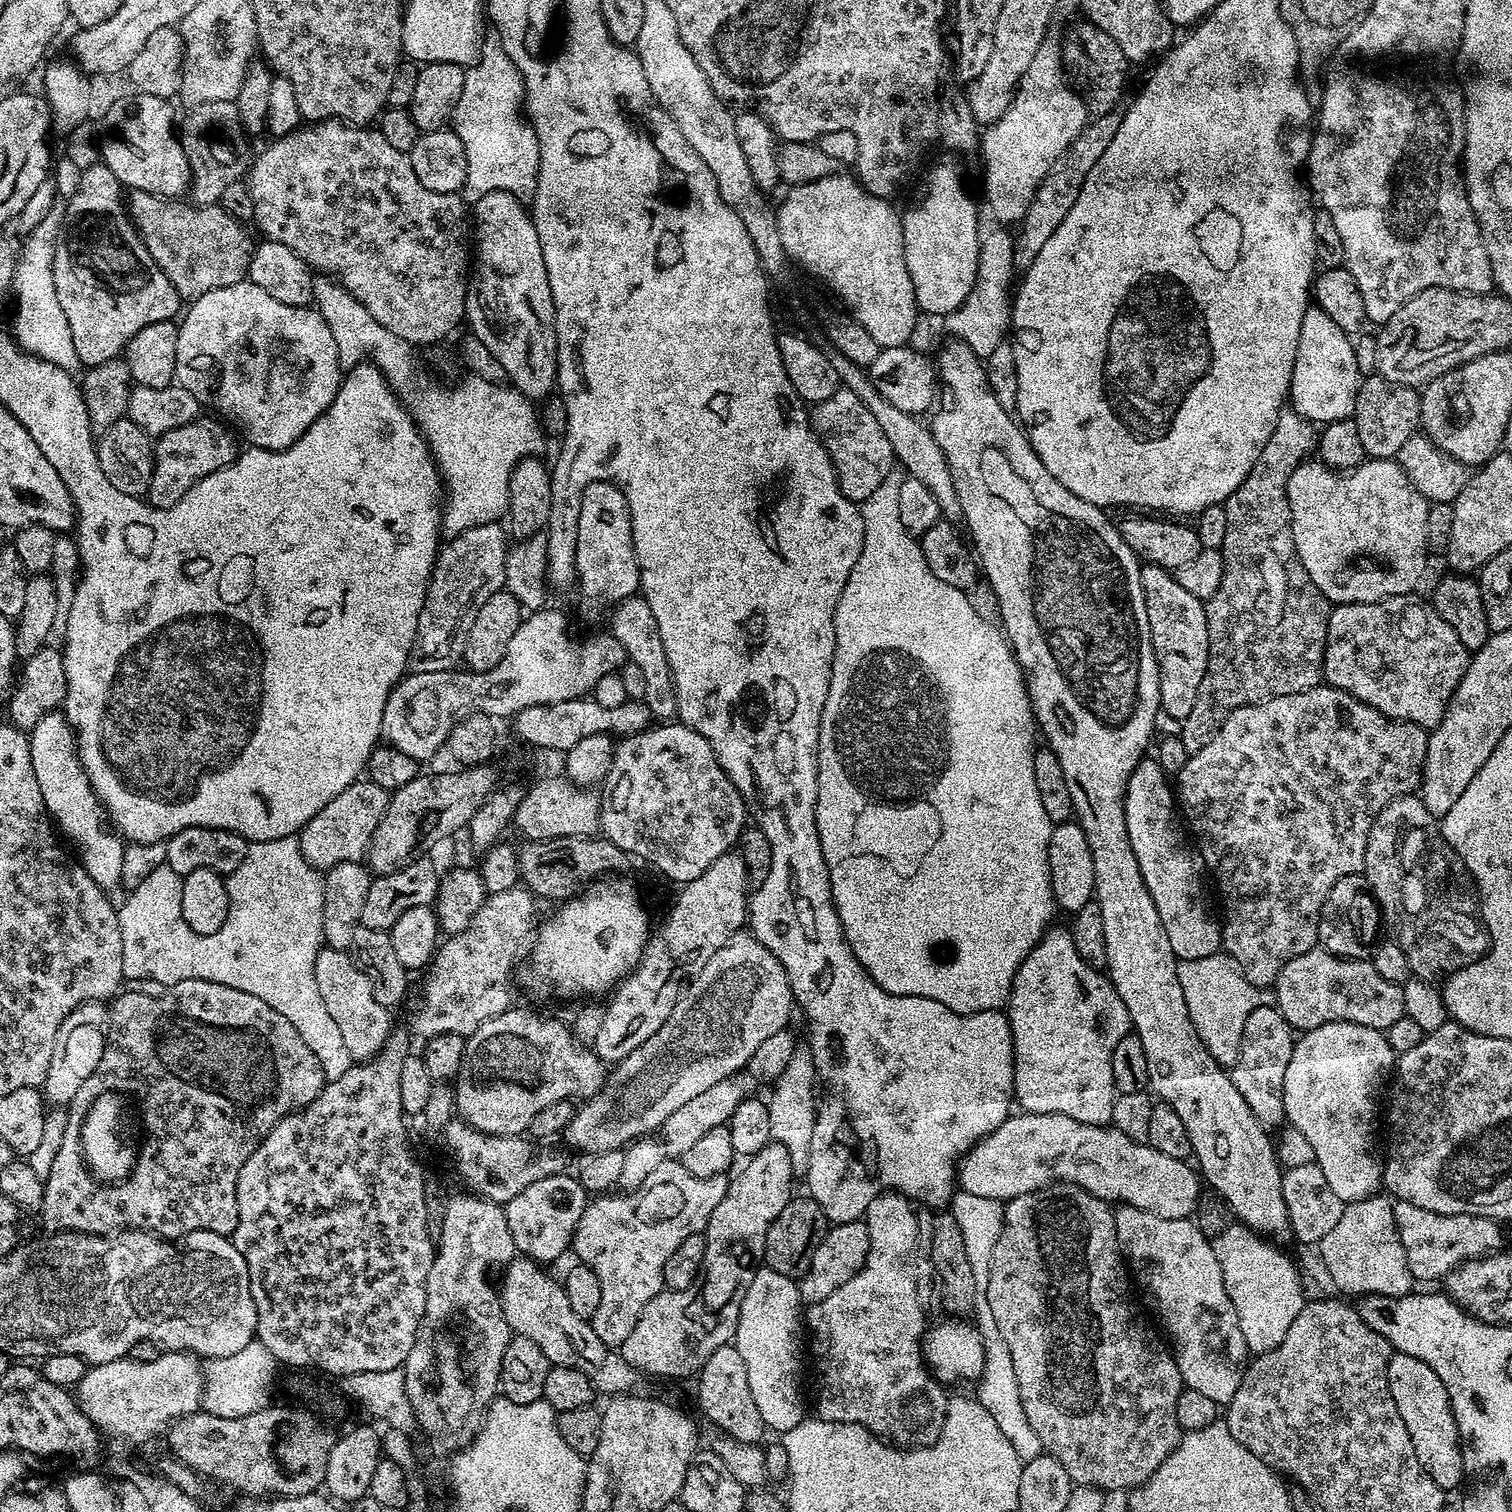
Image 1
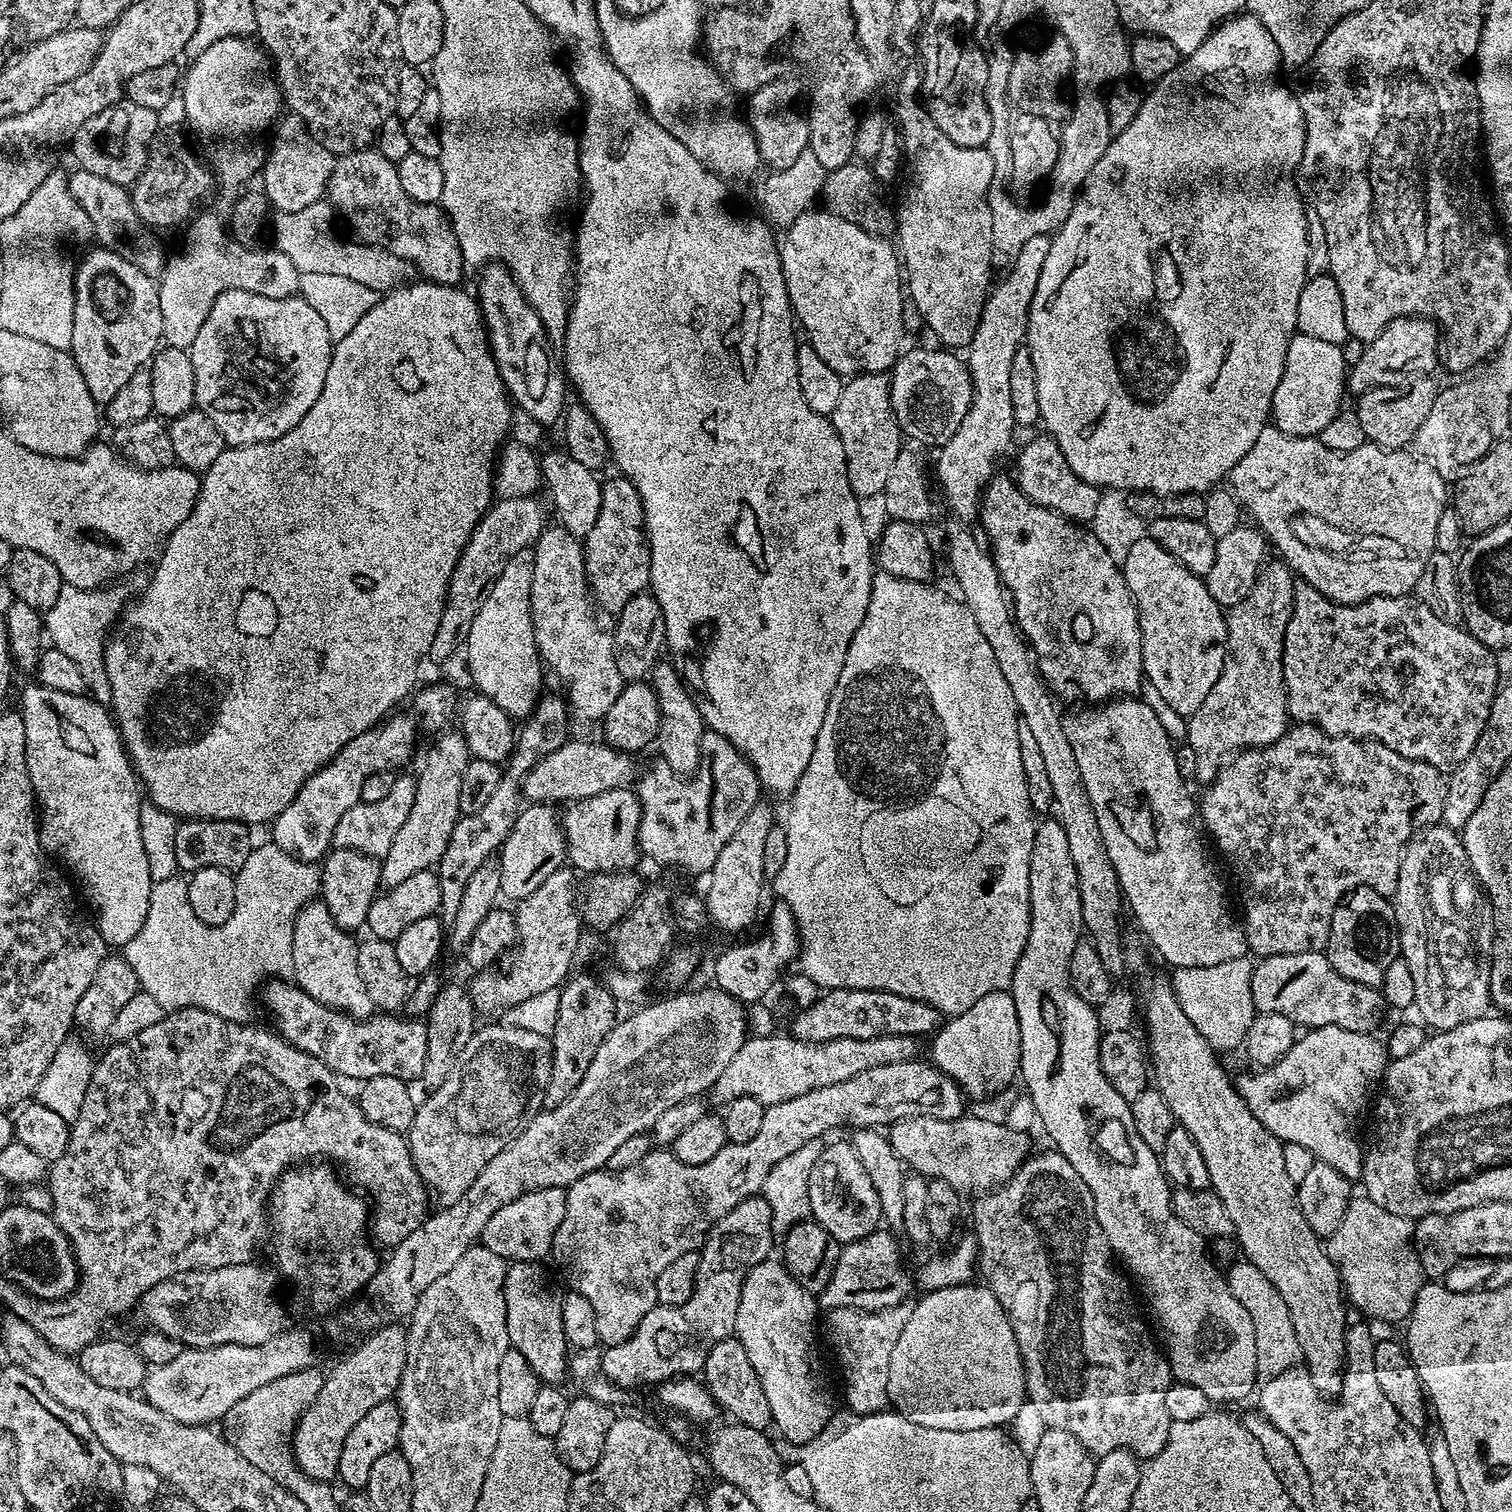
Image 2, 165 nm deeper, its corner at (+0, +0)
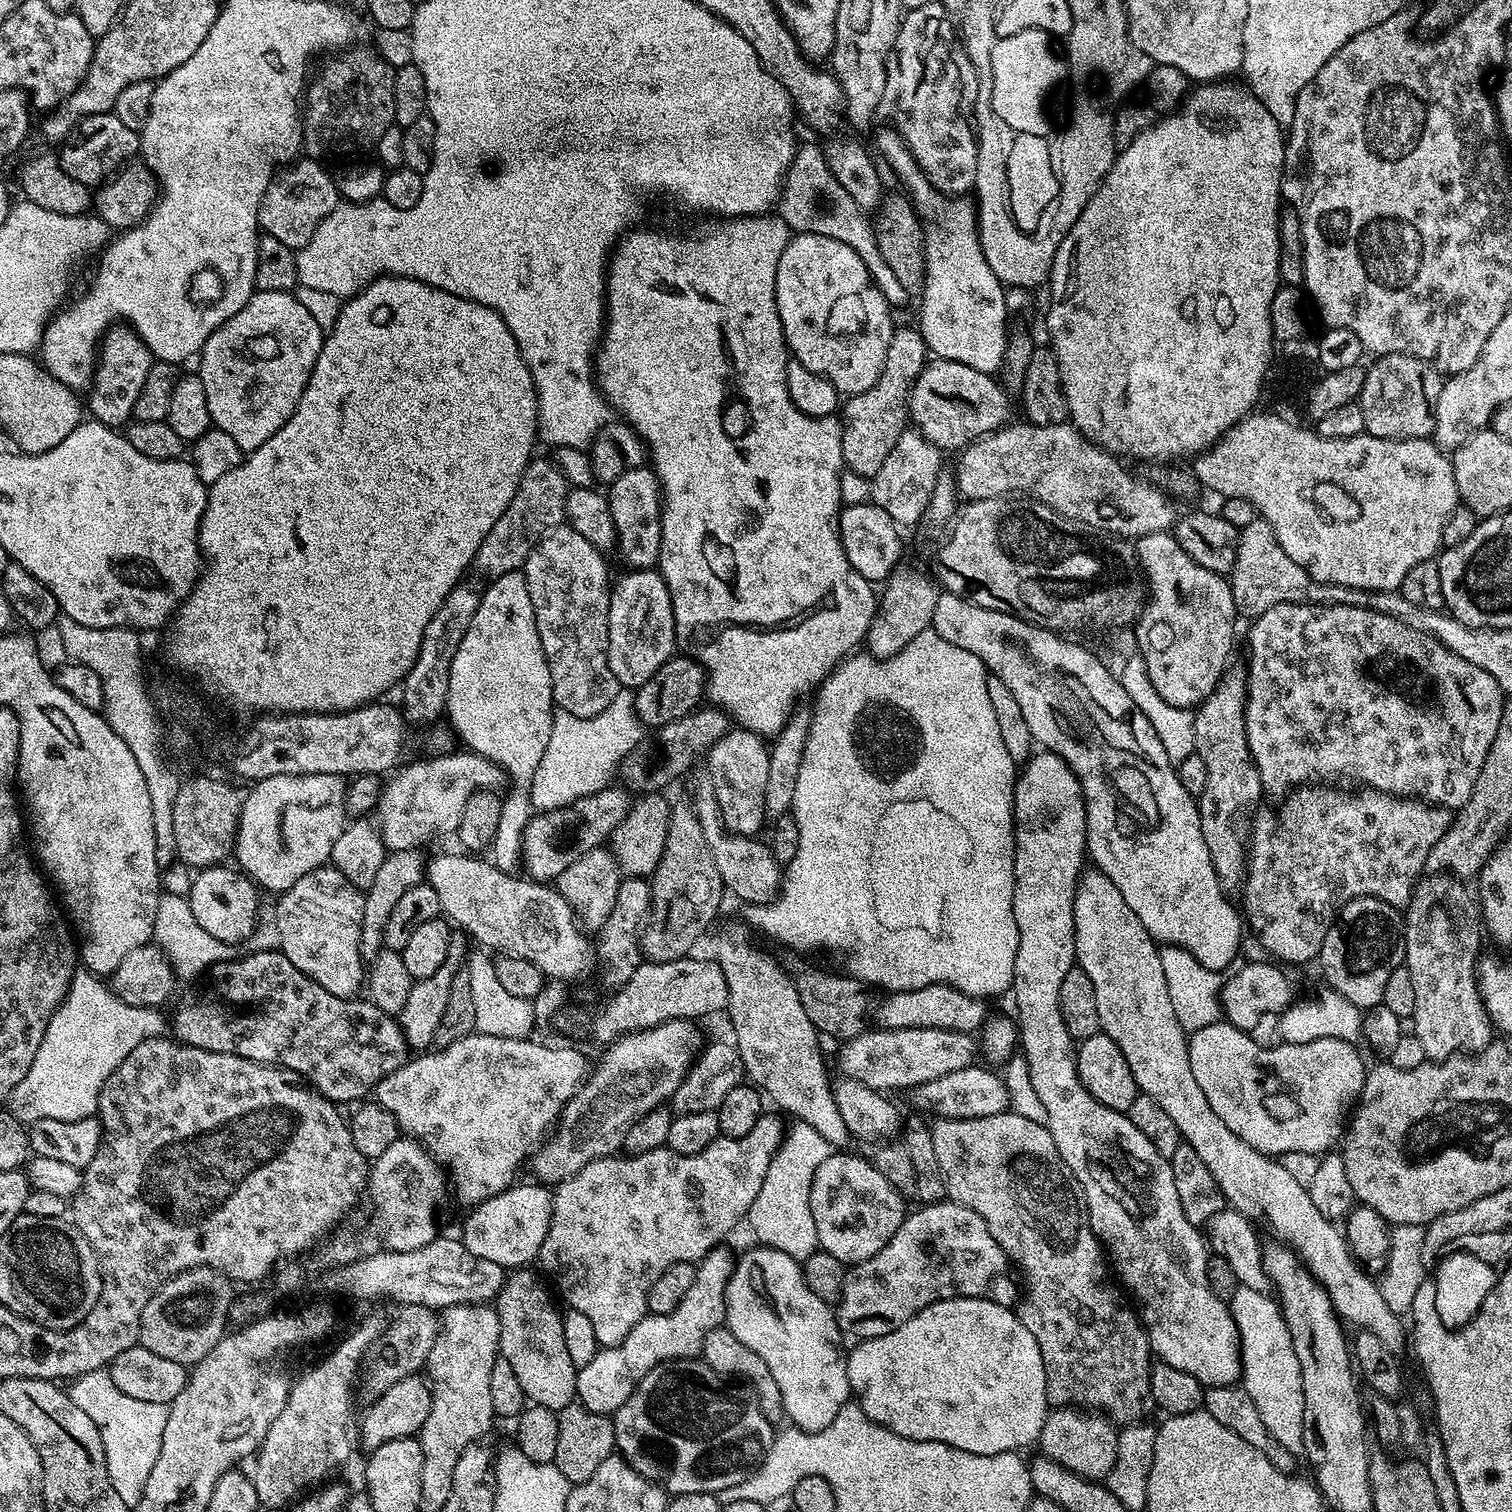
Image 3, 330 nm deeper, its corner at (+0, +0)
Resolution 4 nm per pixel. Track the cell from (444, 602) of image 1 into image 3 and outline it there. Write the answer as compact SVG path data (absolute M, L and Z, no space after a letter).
M551 459L529 460L528 468L524 471L524 477L520 480L510 506L502 510L502 518L494 522L490 534L486 534L482 546L478 546L478 554L474 561L475 571L485 572L488 578L495 578L504 572L523 569L526 558L536 543L551 529L565 523L564 511L569 491L567 478Z

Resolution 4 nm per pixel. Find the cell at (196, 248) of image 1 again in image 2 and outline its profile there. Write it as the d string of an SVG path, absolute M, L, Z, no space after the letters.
M77 167L76 173L68 176L70 195L82 210L86 210L86 218L90 218L95 239L103 247L111 248L122 258L134 262L144 273L153 278L164 271L166 255L155 231L144 224L134 208L131 191L125 185L109 182L106 178L98 178L98 174L90 174L84 168Z

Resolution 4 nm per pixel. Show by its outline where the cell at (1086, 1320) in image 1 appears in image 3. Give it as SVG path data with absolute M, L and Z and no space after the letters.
M1013 1110L994 1114L992 1117L966 1117L964 1120L936 1118L931 1121L930 1127L934 1142L934 1158L938 1158L938 1166L942 1166L942 1178L947 1199L953 1204L961 1204L974 1210L974 1214L978 1214L978 1218L982 1218L982 1222L986 1222L986 1230L990 1230L990 1234L994 1234L994 1242L998 1242L998 1246L1002 1246L1002 1250L1008 1255L1009 1261L1014 1265L1015 1271L1022 1281L1022 1295L1018 1300L1018 1315L1022 1326L1026 1326L1026 1330L1030 1330L1030 1334L1034 1334L1034 1342L1038 1342L1038 1350L1042 1350L1042 1362L1046 1366L1046 1394L1049 1405L1079 1406L1085 1410L1095 1410L1120 1426L1141 1423L1147 1417L1144 1415L1150 1410L1153 1411L1154 1408L1150 1394L1150 1370L1154 1363L1154 1353L1148 1346L1148 1334L1141 1317L1133 1309L1132 1313L1128 1309L1127 1302L1120 1297L1121 1289L1117 1287L1110 1275L1110 1268L1106 1263L1106 1253L1088 1221L1084 1189L1080 1187L1074 1174L1066 1166L1066 1162L1062 1162L1062 1154L1058 1154L1058 1150L1054 1146L1054 1138L1050 1138L1047 1127L1043 1123L1020 1116Z

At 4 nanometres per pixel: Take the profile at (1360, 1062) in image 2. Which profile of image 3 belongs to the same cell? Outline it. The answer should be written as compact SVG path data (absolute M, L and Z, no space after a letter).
M1217 1022L1191 1033L1187 1042L1190 1070L1198 1086L1202 1086L1210 1110L1214 1110L1214 1114L1218 1114L1218 1118L1222 1118L1222 1122L1255 1152L1273 1158L1284 1152L1324 1154L1341 1143L1350 1120L1349 1113L1360 1099L1366 1075L1366 1063L1353 1041L1318 1038L1314 1042L1281 1042L1271 1048L1260 1048L1249 1033L1241 1032L1230 1023Z

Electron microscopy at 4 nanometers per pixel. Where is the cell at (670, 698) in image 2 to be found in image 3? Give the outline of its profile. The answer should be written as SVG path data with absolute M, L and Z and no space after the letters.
M700 770L693 778L690 801L725 889L729 893L732 891L738 899L744 900L745 905L769 904L775 900L777 892L780 891L781 864L776 861L772 849L763 839L739 836L724 824L722 810L718 806L718 794L714 794L714 778L710 778L707 770Z

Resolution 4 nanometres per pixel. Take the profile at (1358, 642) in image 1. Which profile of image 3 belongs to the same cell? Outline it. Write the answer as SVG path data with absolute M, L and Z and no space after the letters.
M1307 602L1279 604L1270 606L1270 610L1255 617L1251 624L1252 629L1248 632L1248 700L1244 703L1244 729L1248 739L1249 757L1256 765L1261 789L1267 795L1269 792L1272 796L1283 797L1293 786L1304 786L1315 781L1312 779L1321 772L1324 776L1357 776L1358 779L1365 780L1365 785L1390 796L1419 798L1449 810L1459 810L1468 801L1474 790L1474 782L1478 782L1482 762L1486 762L1486 754L1490 754L1490 746L1494 746L1506 703L1504 691L1486 670L1479 668L1474 662L1468 662L1466 658L1460 658L1430 634L1414 630L1398 618L1375 612L1372 608Z

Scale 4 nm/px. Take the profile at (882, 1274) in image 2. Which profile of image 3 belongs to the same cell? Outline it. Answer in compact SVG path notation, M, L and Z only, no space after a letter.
M951 1202L917 1209L905 1215L894 1238L874 1258L866 1258L845 1271L842 1294L834 1308L841 1333L849 1332L857 1341L873 1340L898 1330L936 1300L959 1296L982 1298L1007 1308L1017 1303L1018 1280L1013 1265L974 1210Z

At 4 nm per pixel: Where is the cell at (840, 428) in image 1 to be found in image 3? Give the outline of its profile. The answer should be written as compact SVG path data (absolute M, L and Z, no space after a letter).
M897 327L890 338L890 346L886 346L886 362L882 366L882 374L878 374L878 382L874 382L874 386L870 386L870 390L862 390L862 394L849 396L843 401L842 458L844 459L844 468L847 471L856 472L867 478L878 474L882 462L886 462L886 457L890 455L890 450L894 450L894 442L898 442L898 438L906 431L908 395L929 356L930 353L924 344L919 327Z

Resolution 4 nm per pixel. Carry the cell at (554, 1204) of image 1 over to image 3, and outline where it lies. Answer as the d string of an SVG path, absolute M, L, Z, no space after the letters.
M517 1183L469 1211L472 1213L464 1220L462 1239L470 1254L498 1262L506 1270L523 1269L539 1257L552 1221L552 1192L543 1183L531 1183Z

